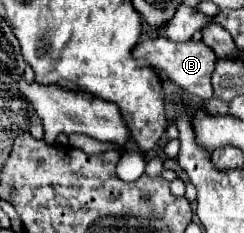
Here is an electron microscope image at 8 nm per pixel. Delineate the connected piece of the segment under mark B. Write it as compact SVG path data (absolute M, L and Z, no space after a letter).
M160 36L160 38L144 40L142 44L138 44L134 48L134 56L148 60L148 64L152 68L164 70L168 74L168 78L178 88L182 88L184 92L194 94L194 96L204 98L204 100L208 100L208 98L214 96L210 78L212 78L212 72L214 72L214 66L216 66L216 54L204 42L194 42L194 40L188 40L188 42L170 42L168 38Z

